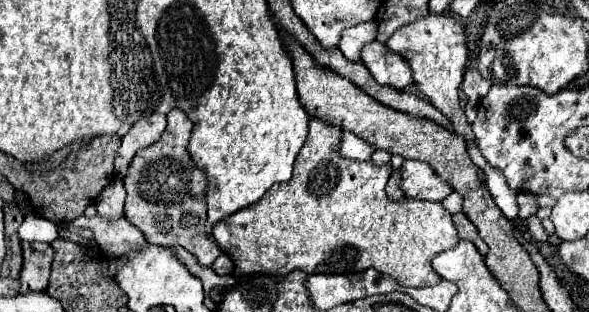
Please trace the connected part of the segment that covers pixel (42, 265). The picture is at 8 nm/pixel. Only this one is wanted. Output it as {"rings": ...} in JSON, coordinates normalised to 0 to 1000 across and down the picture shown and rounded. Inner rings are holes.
{"rings":[[[39,779],[39,869],[32,881],[32,939],[76,933],[90,837],[90,792],[83,779]]]}

